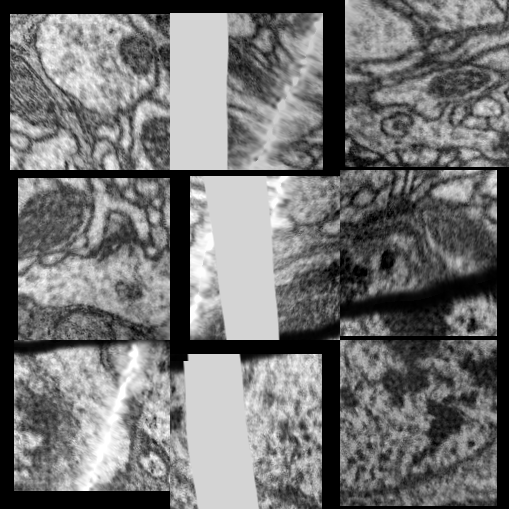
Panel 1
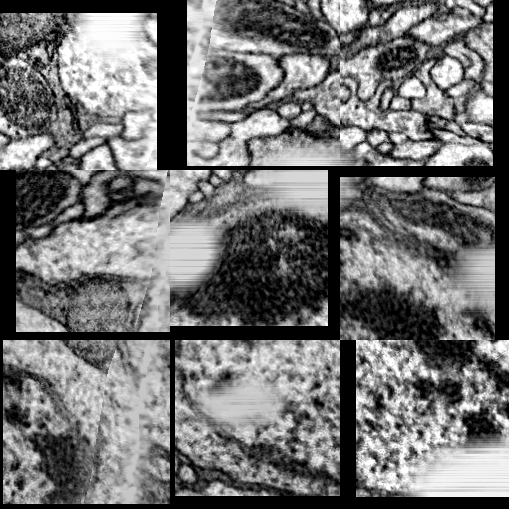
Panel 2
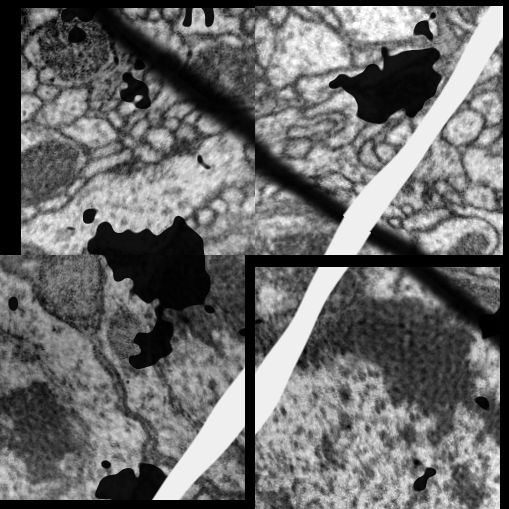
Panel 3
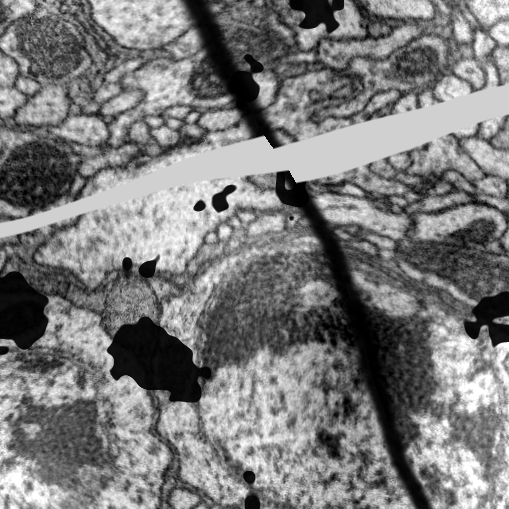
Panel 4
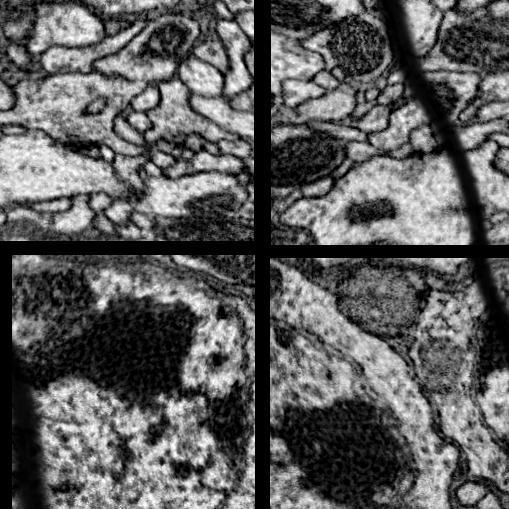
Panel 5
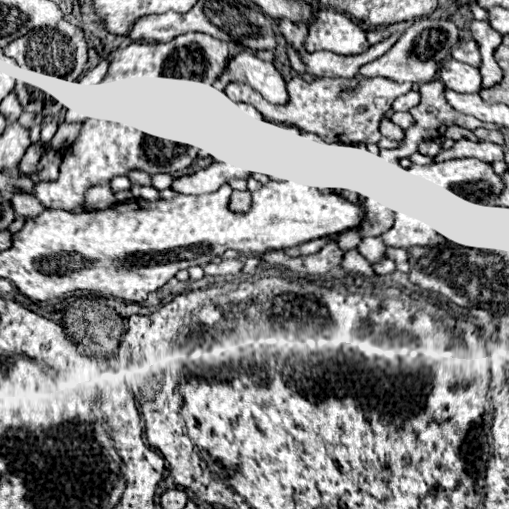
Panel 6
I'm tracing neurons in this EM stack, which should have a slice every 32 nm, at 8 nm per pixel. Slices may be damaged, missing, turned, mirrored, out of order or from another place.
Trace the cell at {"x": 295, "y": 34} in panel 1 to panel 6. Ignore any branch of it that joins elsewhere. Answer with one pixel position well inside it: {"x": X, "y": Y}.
{"x": 333, "y": 31}

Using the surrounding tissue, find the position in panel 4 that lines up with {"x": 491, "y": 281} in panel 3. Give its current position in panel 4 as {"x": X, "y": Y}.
{"x": 498, "y": 256}

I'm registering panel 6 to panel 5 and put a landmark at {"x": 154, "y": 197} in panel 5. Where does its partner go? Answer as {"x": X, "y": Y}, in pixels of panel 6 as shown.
{"x": 407, "y": 225}

